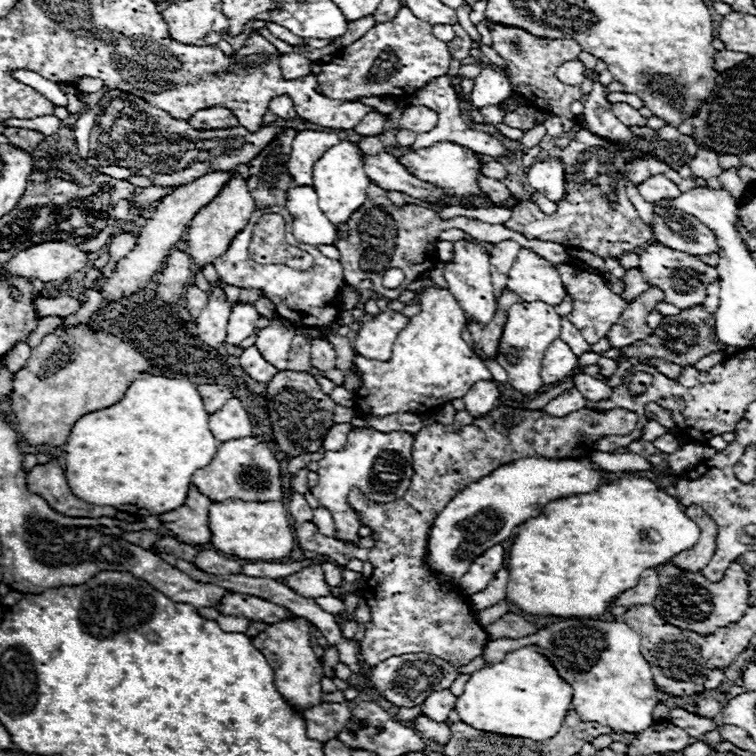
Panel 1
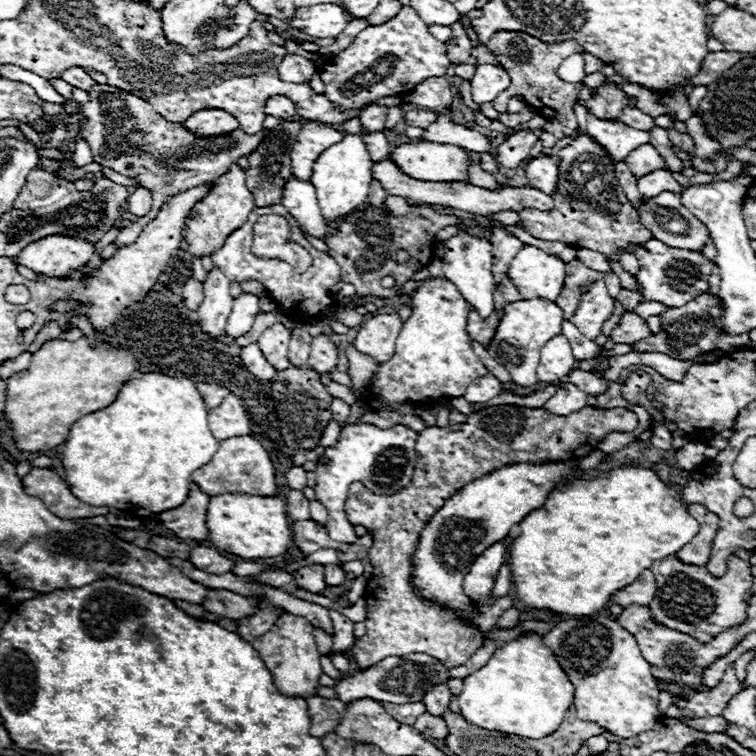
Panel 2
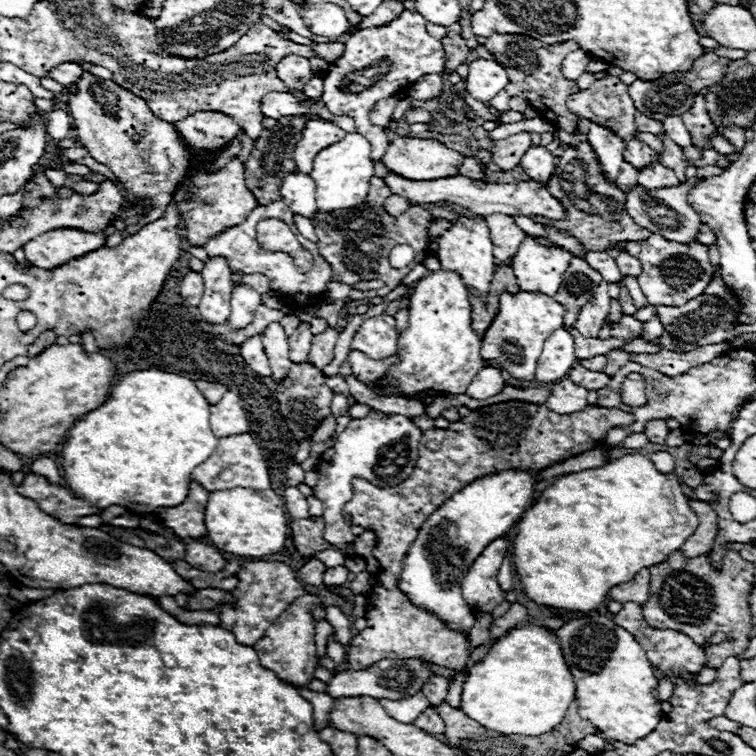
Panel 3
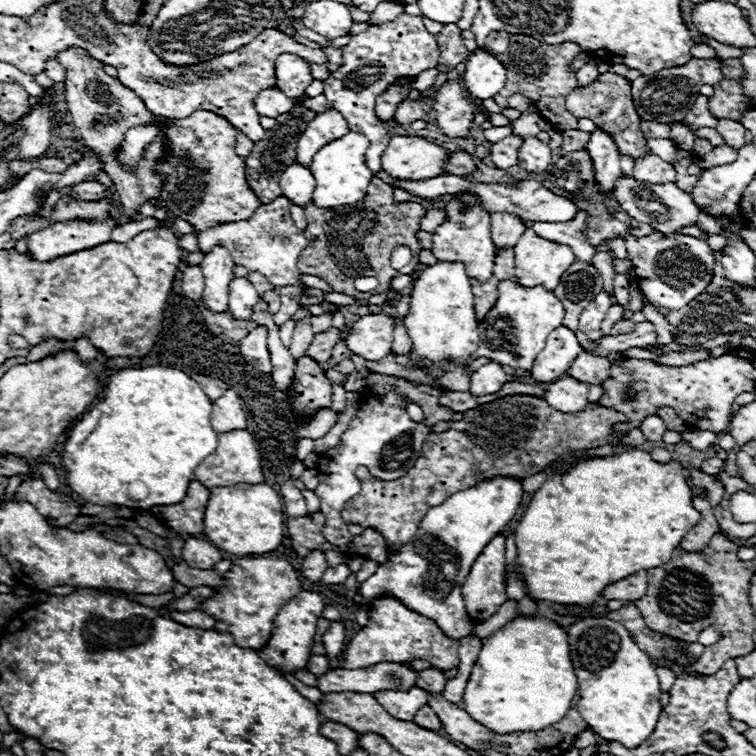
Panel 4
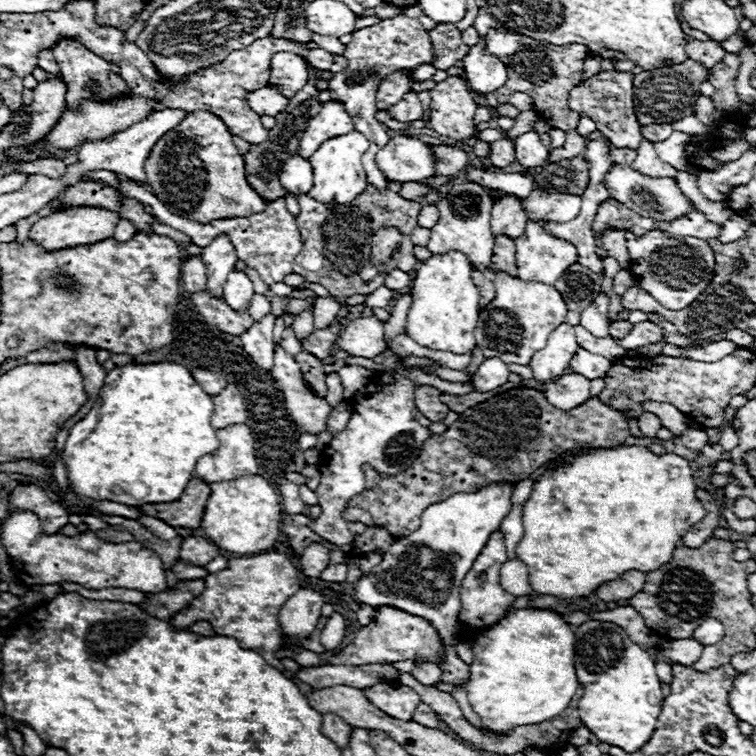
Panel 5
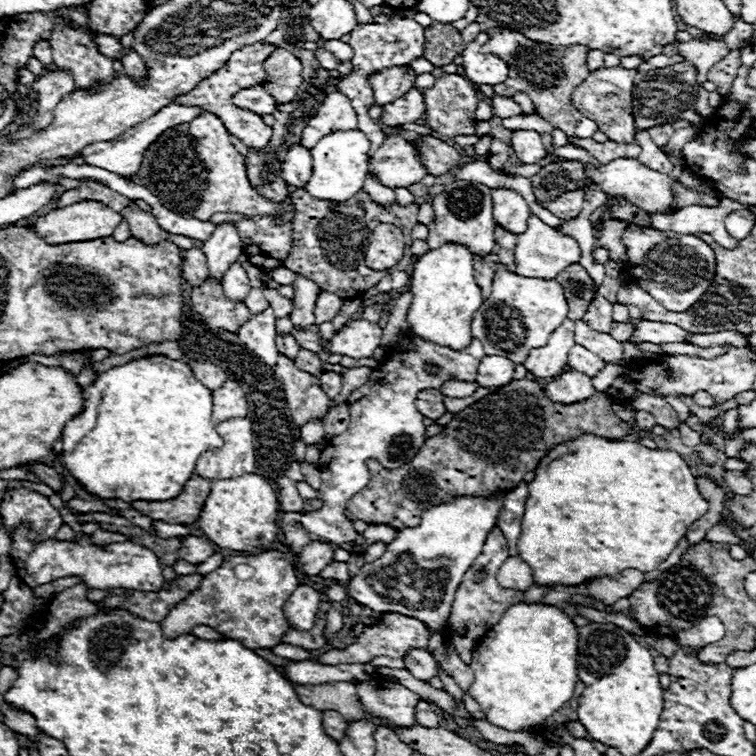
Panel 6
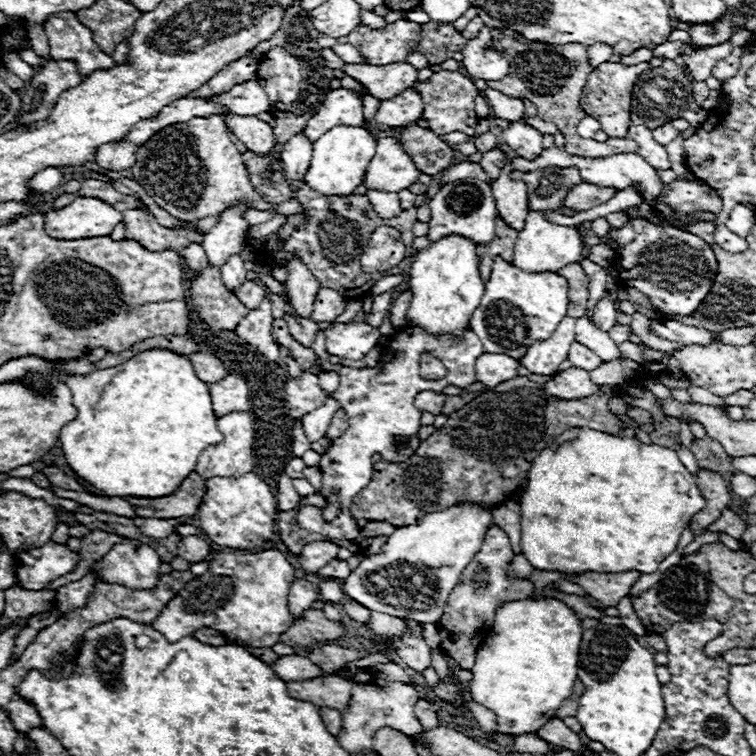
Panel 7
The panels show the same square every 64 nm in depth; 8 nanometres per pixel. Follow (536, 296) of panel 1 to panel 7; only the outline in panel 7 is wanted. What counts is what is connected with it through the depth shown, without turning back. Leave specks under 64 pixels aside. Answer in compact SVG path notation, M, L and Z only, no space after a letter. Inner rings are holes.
M528 212L526 224L518 234L516 246L514 246L514 260L518 268L524 268L528 272L542 272L542 270L560 270L566 264L574 264L580 258L582 252L582 240L574 226L560 226L552 224L544 218L542 212Z

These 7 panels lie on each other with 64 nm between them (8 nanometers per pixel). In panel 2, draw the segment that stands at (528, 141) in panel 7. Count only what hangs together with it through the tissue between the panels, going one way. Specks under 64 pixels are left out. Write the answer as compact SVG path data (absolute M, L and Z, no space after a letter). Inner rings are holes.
M540 152L536 158L528 160L524 164L524 168L526 168L526 176L532 186L536 186L548 194L554 192L556 180L558 180L558 164L554 162L552 156L546 156Z

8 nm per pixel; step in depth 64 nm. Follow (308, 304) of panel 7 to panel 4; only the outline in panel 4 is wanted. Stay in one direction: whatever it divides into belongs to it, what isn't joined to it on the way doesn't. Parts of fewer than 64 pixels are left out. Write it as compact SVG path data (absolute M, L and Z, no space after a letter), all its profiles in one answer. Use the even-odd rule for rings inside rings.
M310 318L298 320L298 322L296 322L296 328L294 328L292 346L290 346L290 352L292 352L294 358L306 354L306 348L310 346L312 336L314 336L314 332L312 332L312 326L310 326Z

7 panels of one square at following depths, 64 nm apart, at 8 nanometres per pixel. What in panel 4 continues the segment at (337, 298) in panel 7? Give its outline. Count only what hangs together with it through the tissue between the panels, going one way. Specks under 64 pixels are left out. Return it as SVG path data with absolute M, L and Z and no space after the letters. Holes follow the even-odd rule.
M332 312L332 314L312 316L312 318L310 318L310 320L312 320L312 330L314 330L314 332L322 332L322 330L330 328L330 326L332 326L332 318L334 318L334 314L336 314L336 312Z

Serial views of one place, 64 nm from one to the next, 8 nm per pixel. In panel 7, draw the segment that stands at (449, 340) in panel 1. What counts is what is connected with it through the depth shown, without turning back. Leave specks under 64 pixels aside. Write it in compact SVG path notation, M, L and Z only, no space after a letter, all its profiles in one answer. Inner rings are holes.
M450 234L436 242L430 242L424 250L414 254L412 270L410 270L410 292L412 302L406 312L406 320L410 324L420 324L430 332L456 332L460 334L468 322L472 312L480 306L480 298L484 294L484 282L478 270L478 246L474 240Z

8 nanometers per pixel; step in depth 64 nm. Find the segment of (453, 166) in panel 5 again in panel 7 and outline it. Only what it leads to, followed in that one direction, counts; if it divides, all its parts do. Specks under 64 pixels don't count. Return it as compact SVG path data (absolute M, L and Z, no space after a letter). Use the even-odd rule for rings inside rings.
M416 122L406 124L396 132L404 152L412 158L416 168L424 174L436 176L454 162L454 150L440 140L432 130L420 128Z

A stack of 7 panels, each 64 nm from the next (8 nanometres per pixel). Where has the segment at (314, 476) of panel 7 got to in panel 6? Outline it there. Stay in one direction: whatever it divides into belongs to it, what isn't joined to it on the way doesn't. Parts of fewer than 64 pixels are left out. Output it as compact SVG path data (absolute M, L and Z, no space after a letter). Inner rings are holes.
M302 464L302 474L312 488L320 486L320 468L316 464Z

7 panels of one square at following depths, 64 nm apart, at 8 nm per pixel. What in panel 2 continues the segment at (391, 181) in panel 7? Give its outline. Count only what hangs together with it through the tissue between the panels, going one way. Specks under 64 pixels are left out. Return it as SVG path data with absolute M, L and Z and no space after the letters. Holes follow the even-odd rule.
M400 142L388 156L402 172L416 180L454 182L468 180L470 156L452 144Z

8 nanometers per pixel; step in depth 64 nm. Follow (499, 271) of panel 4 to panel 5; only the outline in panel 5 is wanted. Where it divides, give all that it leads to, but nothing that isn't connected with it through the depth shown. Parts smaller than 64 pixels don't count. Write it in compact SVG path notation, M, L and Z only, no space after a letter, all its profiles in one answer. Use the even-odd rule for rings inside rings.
M496 236L496 248L494 248L494 270L504 270L508 274L516 272L516 260L514 260L514 240L508 236Z

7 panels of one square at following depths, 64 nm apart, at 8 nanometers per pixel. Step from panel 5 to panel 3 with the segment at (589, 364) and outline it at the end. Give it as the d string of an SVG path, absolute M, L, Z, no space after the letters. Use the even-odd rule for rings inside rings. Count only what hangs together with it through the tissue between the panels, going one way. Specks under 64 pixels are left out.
M580 360L570 368L568 378L570 378L572 382L576 382L576 384L588 388L588 390L600 390L600 388L604 388L604 384L608 384L608 380L610 380L610 376L604 374L604 370L592 372L592 370L584 368L584 366L580 364Z

